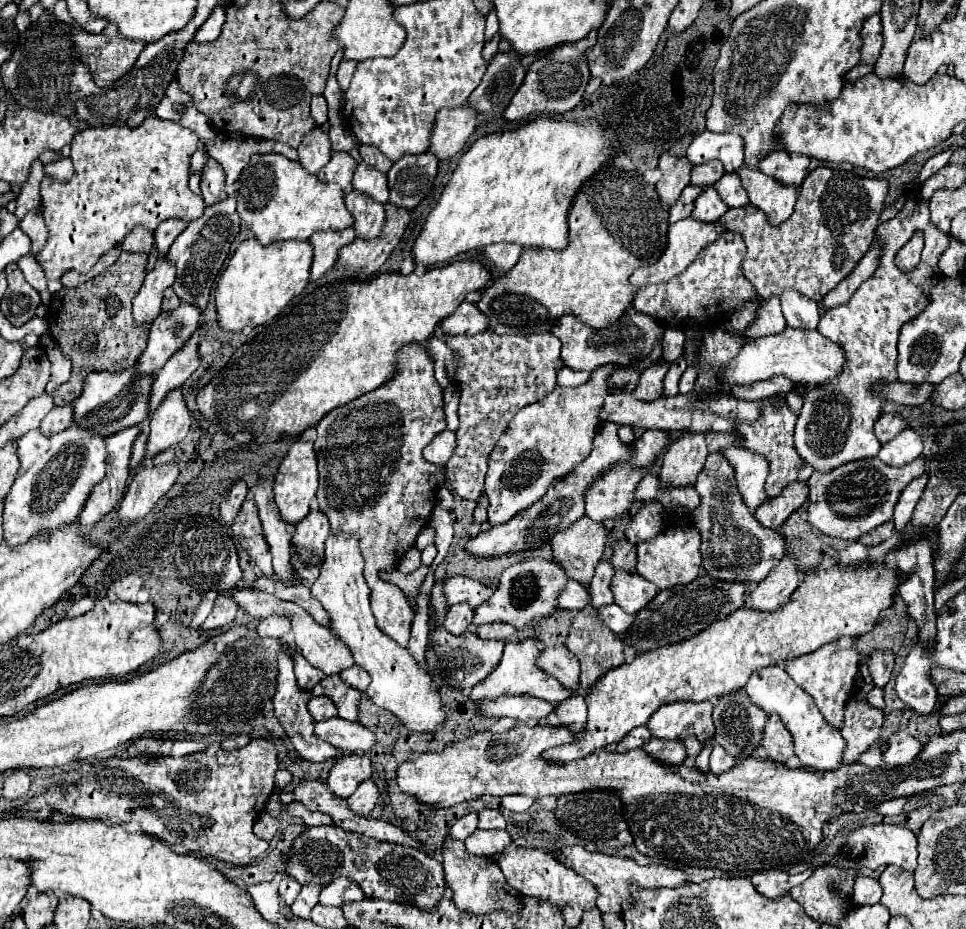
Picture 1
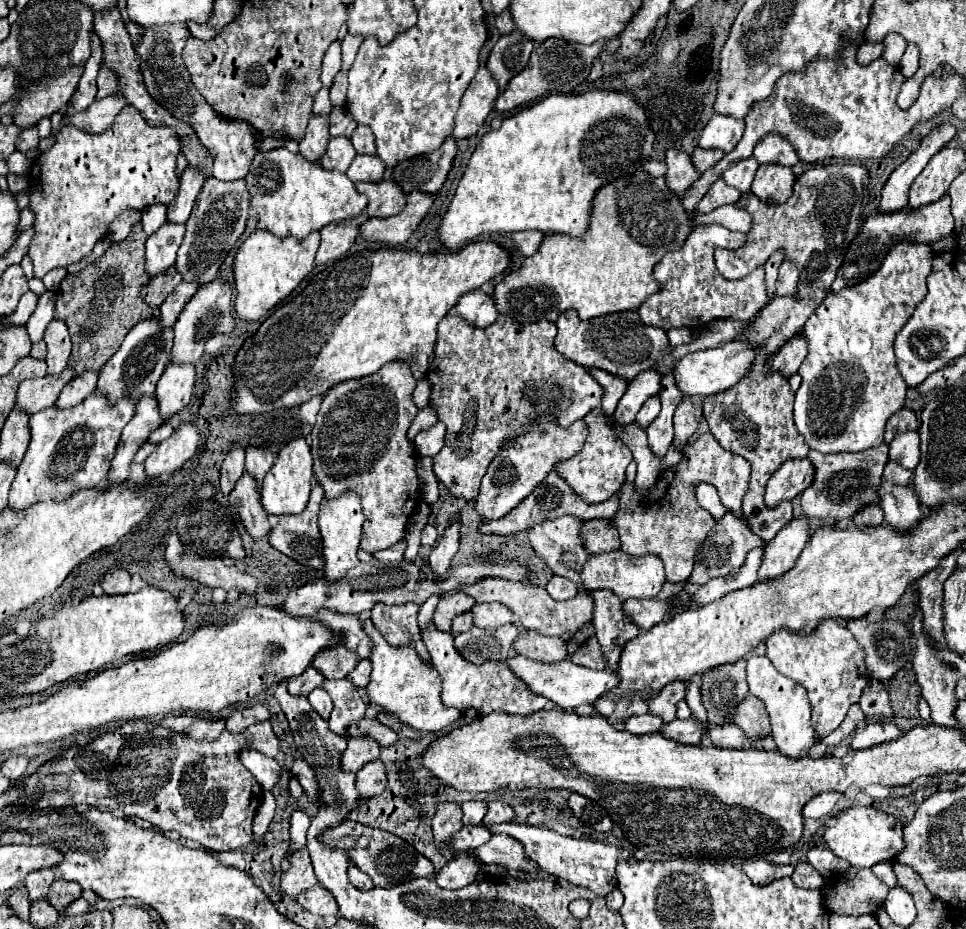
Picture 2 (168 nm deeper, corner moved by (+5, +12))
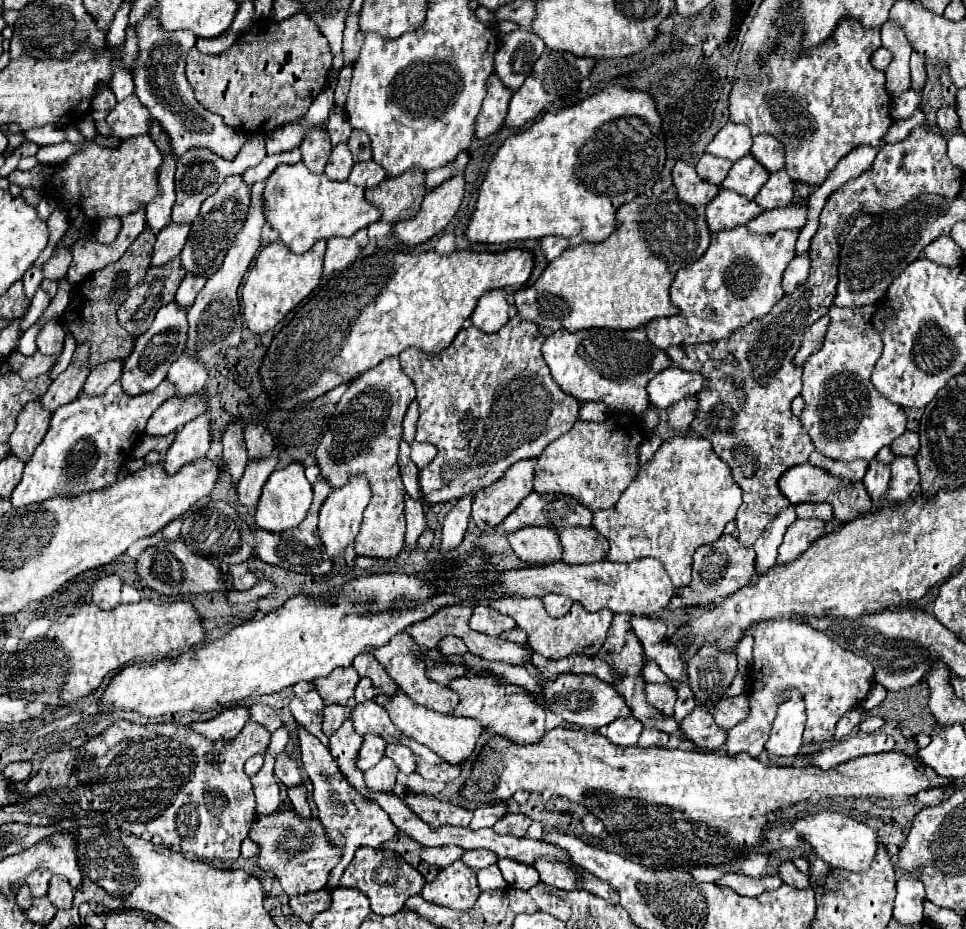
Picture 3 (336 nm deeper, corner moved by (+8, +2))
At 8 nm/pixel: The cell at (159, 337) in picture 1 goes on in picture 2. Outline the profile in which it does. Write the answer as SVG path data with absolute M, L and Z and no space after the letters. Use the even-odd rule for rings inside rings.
M180 282L176 286L176 290L158 308L158 320L160 320L162 328L172 328L174 326L180 312L190 302L190 298L196 294L196 290L198 290L198 286L190 284L190 282Z

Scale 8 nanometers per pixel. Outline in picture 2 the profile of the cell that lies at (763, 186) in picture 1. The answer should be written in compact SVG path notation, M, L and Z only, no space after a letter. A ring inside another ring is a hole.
M760 164L752 182L752 192L768 204L782 204L792 196L794 172L780 164Z

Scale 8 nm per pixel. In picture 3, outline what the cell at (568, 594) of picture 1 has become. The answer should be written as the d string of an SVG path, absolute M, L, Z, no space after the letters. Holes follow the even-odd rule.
M547 594L543 598L543 604L545 604L545 610L551 614L551 616L563 616L569 612L571 608L571 600L565 598L565 596L559 596L559 594Z

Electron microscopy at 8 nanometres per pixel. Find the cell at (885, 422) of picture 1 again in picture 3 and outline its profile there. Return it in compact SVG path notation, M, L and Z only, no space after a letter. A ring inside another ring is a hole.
M905 432L901 438L895 438L891 444L891 450L895 456L911 456L915 458L919 452L919 434L917 432Z

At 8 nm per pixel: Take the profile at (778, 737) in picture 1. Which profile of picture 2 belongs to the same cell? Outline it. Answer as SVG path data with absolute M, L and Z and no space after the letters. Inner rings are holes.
M748 694L744 698L744 702L740 704L740 708L738 708L736 716L732 718L732 722L738 724L752 742L754 740L764 740L772 734L772 726L770 726L764 702L758 700L752 694Z

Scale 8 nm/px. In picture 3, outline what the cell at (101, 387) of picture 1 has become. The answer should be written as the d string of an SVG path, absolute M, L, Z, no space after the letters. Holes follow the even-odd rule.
M171 302L157 312L151 328L141 338L135 340L135 348L131 356L125 360L121 384L123 384L123 390L127 390L127 394L135 396L135 394L151 392L165 380L169 366L175 362L175 358L179 358L185 352L187 328L189 328L187 310L181 308L177 302Z

